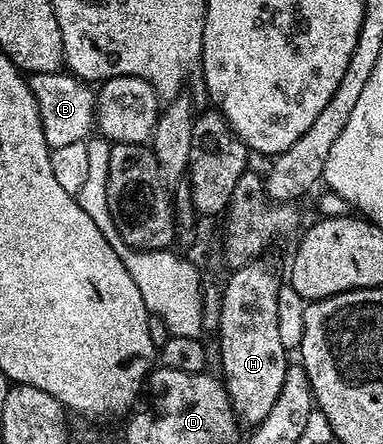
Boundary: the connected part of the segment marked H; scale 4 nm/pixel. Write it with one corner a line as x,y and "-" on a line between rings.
269,256
256,258
246,266
228,275
225,291
220,291
221,315
215,327
221,333
220,377
229,393
233,412
242,423
261,422
275,408
279,388
287,368
291,365
283,343
279,341
279,288
283,278
277,275
277,266

